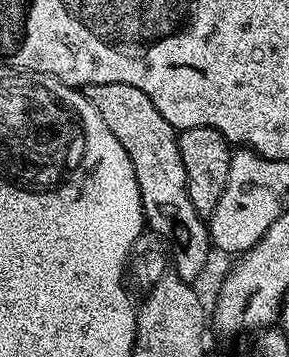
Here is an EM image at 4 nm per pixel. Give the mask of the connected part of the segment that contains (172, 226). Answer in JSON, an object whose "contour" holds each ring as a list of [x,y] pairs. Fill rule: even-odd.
{"contour":[[[98,83],[83,86],[82,92],[94,111],[102,115],[102,123],[110,127],[114,139],[126,147],[130,163],[134,163],[147,228],[166,246],[177,275],[183,281],[195,282],[195,277],[208,265],[210,238],[205,218],[194,211],[194,203],[190,203],[186,191],[186,167],[182,167],[182,155],[176,142],[178,130],[162,119],[162,111],[158,111],[138,87],[126,83]]]}

